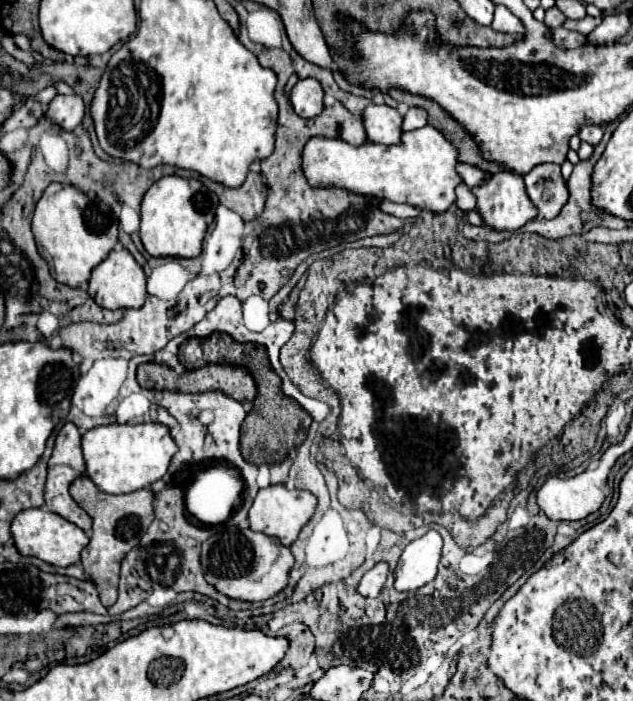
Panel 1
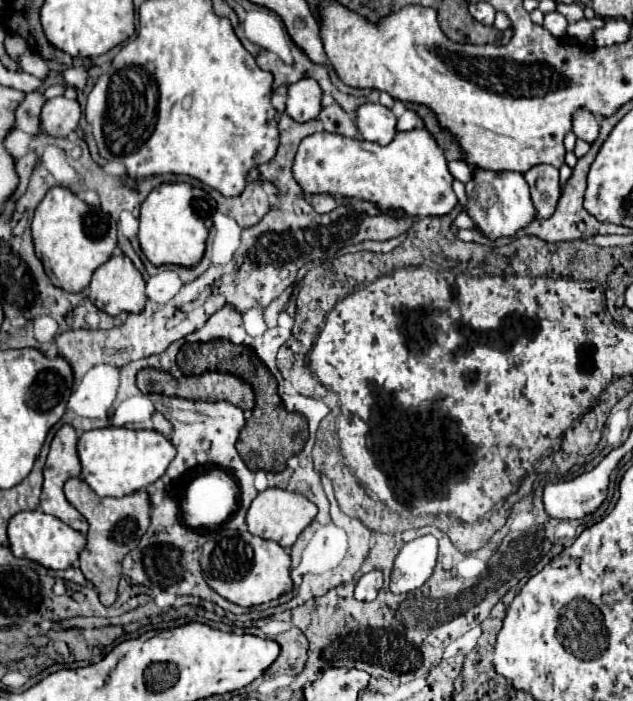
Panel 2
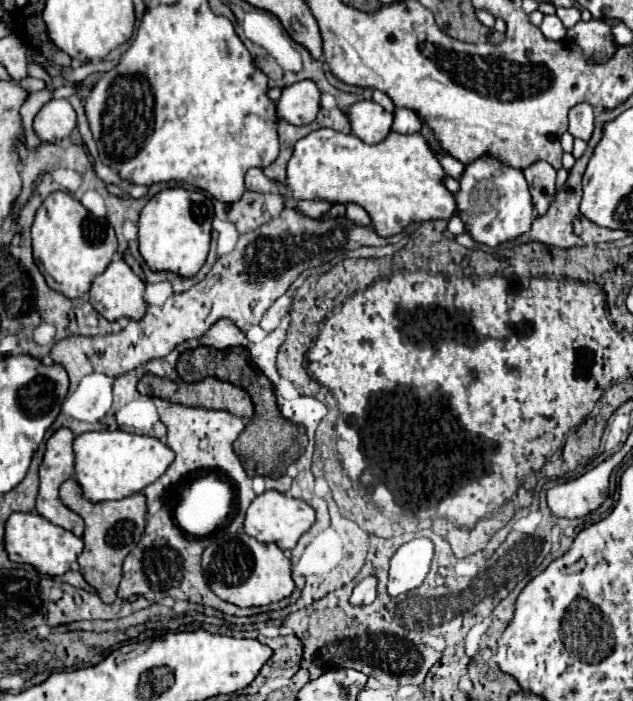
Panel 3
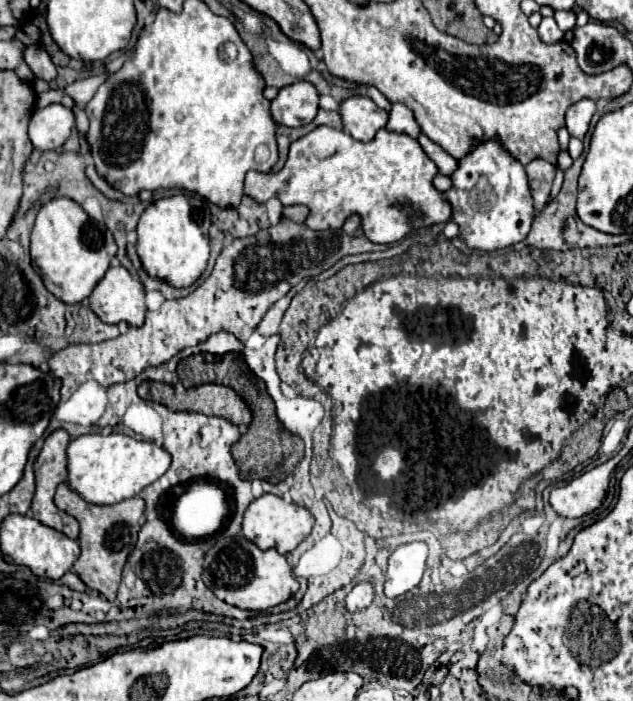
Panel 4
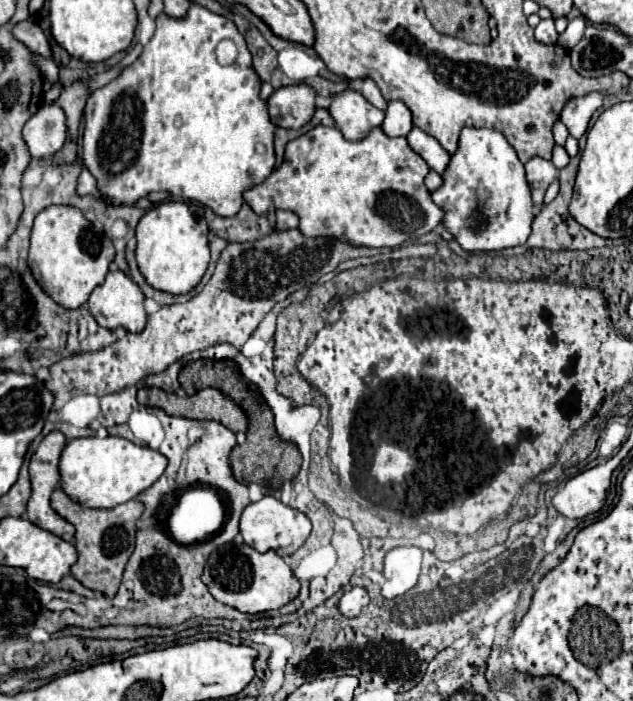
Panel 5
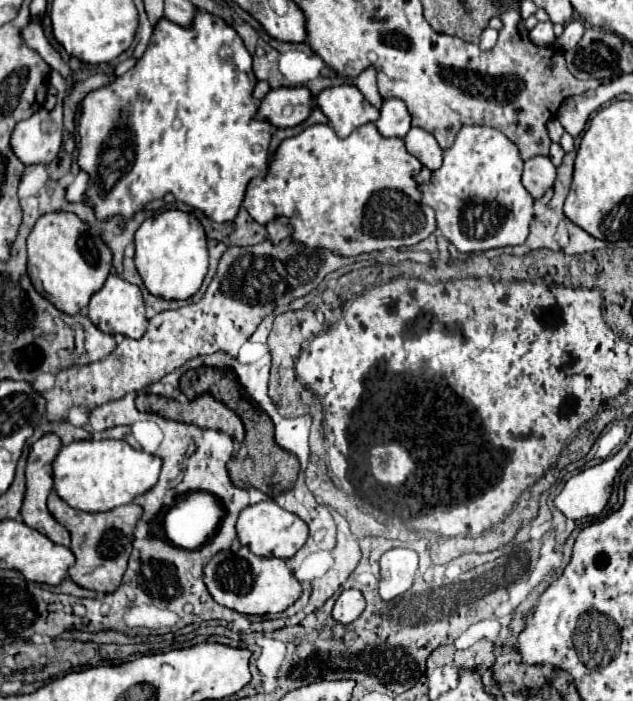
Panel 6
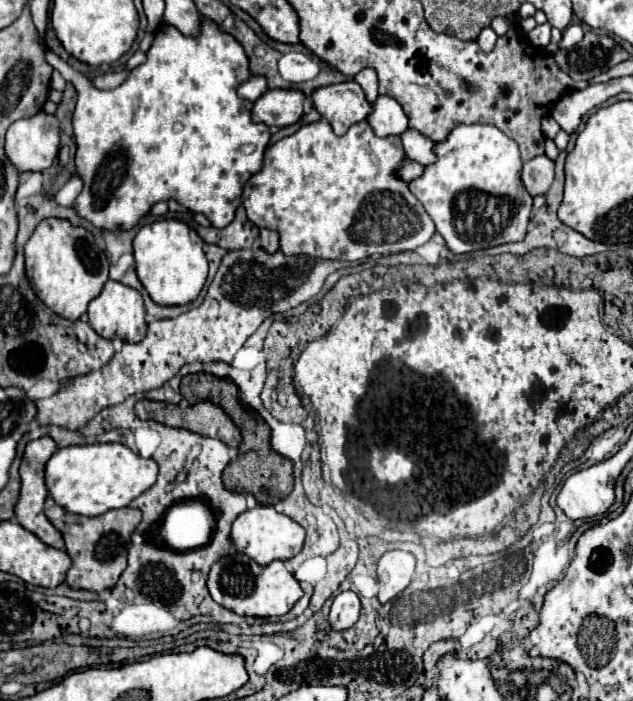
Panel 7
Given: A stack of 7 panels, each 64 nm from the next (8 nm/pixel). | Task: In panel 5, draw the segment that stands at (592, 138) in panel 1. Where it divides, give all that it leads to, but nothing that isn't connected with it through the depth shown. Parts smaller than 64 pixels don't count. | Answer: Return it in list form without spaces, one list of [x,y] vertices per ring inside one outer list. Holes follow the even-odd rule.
[[[592,92],[592,94],[580,96],[580,98],[568,100],[564,110],[560,112],[560,122],[564,122],[570,136],[574,136],[574,138],[584,136],[584,132],[588,130],[588,122],[592,118],[592,114],[602,106],[602,100],[604,100],[602,92]]]

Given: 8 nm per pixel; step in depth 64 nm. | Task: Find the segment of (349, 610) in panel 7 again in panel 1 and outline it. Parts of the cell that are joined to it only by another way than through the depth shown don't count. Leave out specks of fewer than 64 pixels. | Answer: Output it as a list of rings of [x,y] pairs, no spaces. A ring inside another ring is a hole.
[[[380,562],[376,564],[370,572],[366,572],[358,584],[358,594],[364,598],[376,598],[386,582],[386,574],[388,574],[388,564]]]

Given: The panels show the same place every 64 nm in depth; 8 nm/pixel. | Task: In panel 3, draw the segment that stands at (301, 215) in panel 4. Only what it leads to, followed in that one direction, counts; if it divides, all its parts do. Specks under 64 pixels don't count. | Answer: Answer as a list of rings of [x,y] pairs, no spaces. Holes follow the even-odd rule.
[[[300,200],[300,202],[296,202],[296,210],[304,216],[310,216],[310,218],[320,218],[328,208],[330,208],[330,202],[326,202],[326,200],[320,200],[320,202]]]

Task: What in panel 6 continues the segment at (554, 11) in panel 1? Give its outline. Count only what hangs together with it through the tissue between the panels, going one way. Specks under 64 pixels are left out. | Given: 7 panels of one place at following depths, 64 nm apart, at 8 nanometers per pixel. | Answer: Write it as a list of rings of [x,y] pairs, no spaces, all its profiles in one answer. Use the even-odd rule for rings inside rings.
[[[538,22],[536,28],[530,32],[532,42],[536,42],[536,46],[554,46],[554,32],[552,32],[552,22]]]

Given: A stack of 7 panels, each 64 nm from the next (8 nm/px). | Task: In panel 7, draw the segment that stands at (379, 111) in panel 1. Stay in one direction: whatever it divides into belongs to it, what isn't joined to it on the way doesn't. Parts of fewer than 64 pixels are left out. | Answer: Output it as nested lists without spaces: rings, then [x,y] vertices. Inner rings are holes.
[[[354,80],[314,90],[312,102],[338,136],[344,134],[352,124],[362,122],[372,110],[372,104],[364,98],[362,88]]]

